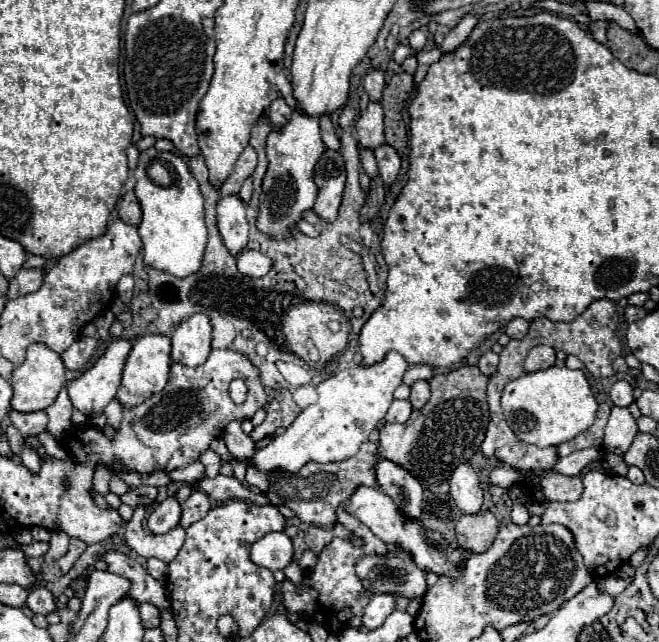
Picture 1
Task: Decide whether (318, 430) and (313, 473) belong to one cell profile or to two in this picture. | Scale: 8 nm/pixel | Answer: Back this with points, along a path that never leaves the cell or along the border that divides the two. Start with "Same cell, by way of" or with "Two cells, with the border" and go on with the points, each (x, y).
Two cells, with the border (274, 472), (281, 470), (285, 473), (298, 473), (305, 465), (308, 465), (308, 462), (319, 462), (322, 464), (343, 462), (353, 458), (355, 455)

